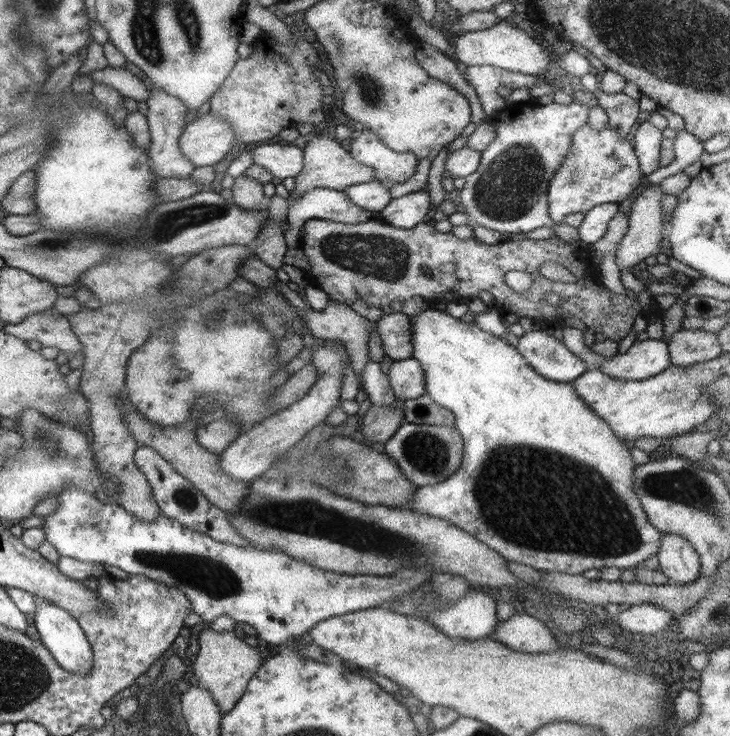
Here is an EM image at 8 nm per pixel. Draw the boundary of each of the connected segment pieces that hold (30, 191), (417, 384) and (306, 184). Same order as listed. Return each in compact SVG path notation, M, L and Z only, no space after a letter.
M34 169L21 174L6 193L2 206L5 215L32 215L37 209L37 172Z
M414 357L394 361L390 364L387 375L390 386L400 401L425 394L424 371Z
M316 138L310 144L307 144L303 150L302 170L293 177L295 188L291 196L301 196L313 188L326 187L330 190L344 191L349 186L374 180L375 172L369 167L360 164L349 153L347 145L335 139Z

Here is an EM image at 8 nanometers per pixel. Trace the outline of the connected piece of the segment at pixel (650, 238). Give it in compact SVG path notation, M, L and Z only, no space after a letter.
M650 184L649 187L638 191L638 197L634 200L630 212L627 234L620 241L615 256L621 270L631 268L631 266L642 262L642 260L644 261L648 256L657 255L661 243L666 242L666 239L662 236L662 231L665 229L665 225L662 223L662 199L663 190L660 184Z

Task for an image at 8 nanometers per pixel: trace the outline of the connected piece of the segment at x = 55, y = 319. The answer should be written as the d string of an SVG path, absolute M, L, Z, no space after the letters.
M53 309L31 314L18 324L6 323L4 332L25 341L37 340L43 347L58 348L60 352L68 353L69 358L83 353L82 343L72 332L65 315Z

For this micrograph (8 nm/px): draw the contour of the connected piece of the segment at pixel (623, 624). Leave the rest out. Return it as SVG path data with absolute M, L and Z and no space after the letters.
M642 603L631 606L628 610L621 610L617 621L622 629L642 634L658 634L669 628L673 614L663 606Z

